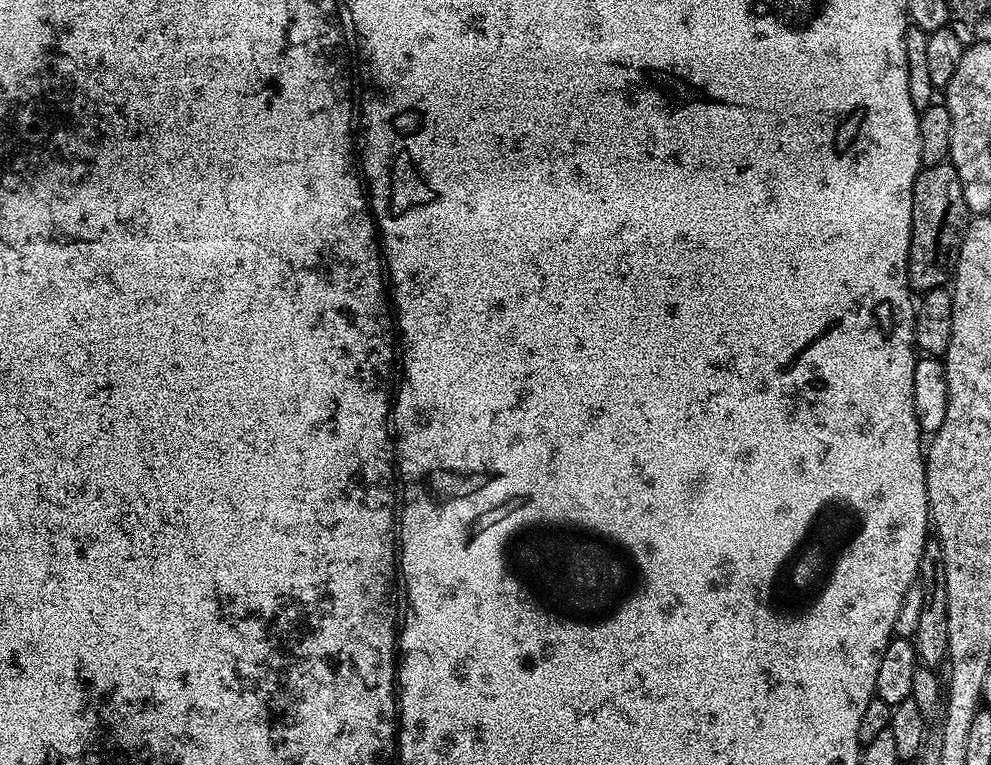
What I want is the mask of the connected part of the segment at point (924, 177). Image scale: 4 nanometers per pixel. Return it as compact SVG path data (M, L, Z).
M950 162L921 167L912 191L912 245L908 251L908 283L917 293L943 288L955 276L969 219L958 170Z

